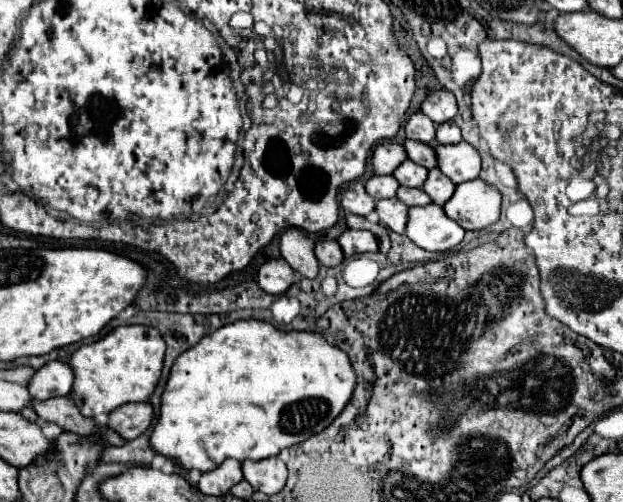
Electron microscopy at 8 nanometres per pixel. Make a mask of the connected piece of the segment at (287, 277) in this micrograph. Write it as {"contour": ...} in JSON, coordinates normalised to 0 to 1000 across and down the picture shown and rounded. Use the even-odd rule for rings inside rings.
{"contour":[[[453,516],[427,520],[414,540],[414,568],[433,588],[453,588],[472,560],[472,536]]]}

